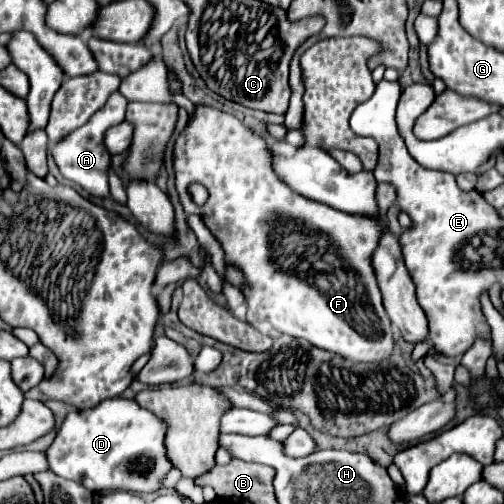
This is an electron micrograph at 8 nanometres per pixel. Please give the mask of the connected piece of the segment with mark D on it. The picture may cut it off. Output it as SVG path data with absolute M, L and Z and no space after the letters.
M110 398L100 402L90 410L76 410L70 412L56 434L54 444L48 448L46 456L50 462L50 470L62 478L80 482L84 488L92 492L102 490L126 490L126 492L158 492L162 490L164 476L174 468L166 456L164 438L168 432L168 424L150 410L144 410L136 404L136 400L126 398Z

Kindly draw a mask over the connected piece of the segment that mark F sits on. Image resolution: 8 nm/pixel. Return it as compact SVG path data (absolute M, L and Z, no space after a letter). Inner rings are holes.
M204 104L196 106L186 128L176 138L172 158L176 190L184 212L196 212L202 216L208 230L220 242L226 264L236 266L244 274L242 294L248 308L248 323L261 331L261 320L266 320L282 334L304 338L318 348L338 352L338 356L346 356L346 360L354 362L382 360L392 352L392 328L382 308L382 294L378 292L374 270L370 268L370 252L374 252L378 236L386 228L384 220L388 206L396 202L394 188L378 184L378 206L382 208L378 220L350 216L322 202L308 200L278 178L272 168L270 144L262 136L254 134L236 116ZM192 182L200 182L208 188L210 198L204 206L196 206L190 200L188 186Z

